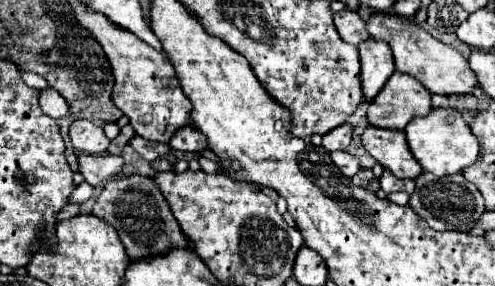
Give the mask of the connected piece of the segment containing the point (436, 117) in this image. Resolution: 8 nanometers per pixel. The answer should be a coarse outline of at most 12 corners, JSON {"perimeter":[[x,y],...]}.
{"perimeter":[[432,108],[404,132],[436,176],[462,172],[478,140],[456,108]]}

